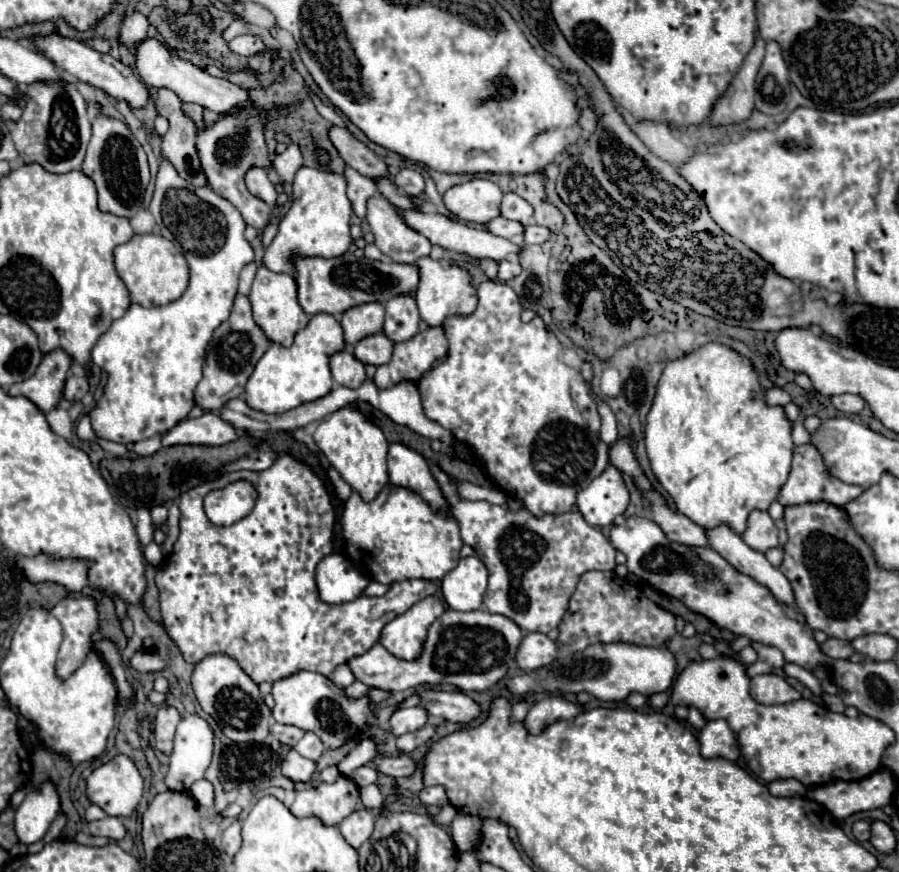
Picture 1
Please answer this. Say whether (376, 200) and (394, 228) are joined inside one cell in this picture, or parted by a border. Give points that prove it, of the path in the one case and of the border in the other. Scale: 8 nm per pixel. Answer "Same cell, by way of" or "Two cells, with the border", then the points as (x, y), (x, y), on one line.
Same cell, by way of (387, 212)

